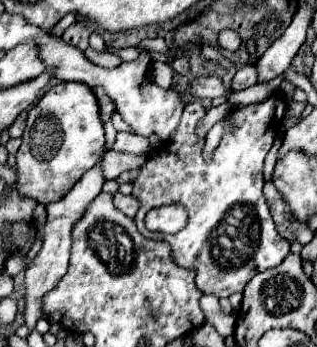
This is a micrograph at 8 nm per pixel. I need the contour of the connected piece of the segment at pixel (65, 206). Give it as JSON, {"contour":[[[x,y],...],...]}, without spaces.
{"contour":[[[97,163],[93,169],[89,169],[79,179],[79,183],[63,199],[49,203],[45,207],[47,209],[47,225],[43,231],[43,247],[25,271],[25,311],[23,311],[23,317],[25,317],[25,325],[29,329],[33,329],[39,319],[47,319],[47,313],[43,311],[43,297],[59,283],[59,277],[63,277],[67,273],[69,249],[71,249],[71,229],[73,229],[75,221],[79,221],[79,217],[83,215],[83,209],[101,193],[103,183],[105,183],[105,179],[101,173],[101,165]]]}

